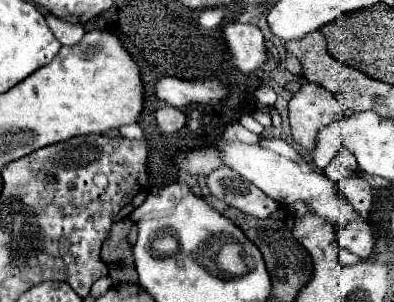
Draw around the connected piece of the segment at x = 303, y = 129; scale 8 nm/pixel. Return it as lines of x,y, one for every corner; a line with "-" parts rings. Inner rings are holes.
305,83
289,101
289,123
293,141
307,153
313,153
317,135
323,127
341,121
343,111
339,99
313,83

